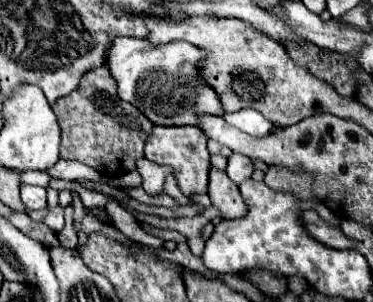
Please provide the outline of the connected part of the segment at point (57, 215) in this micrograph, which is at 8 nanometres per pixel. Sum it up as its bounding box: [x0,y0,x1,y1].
[43,188,63,232]

